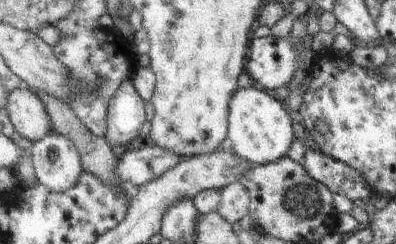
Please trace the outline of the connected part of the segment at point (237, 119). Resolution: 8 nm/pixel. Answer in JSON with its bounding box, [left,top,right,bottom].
[227,85,296,166]

